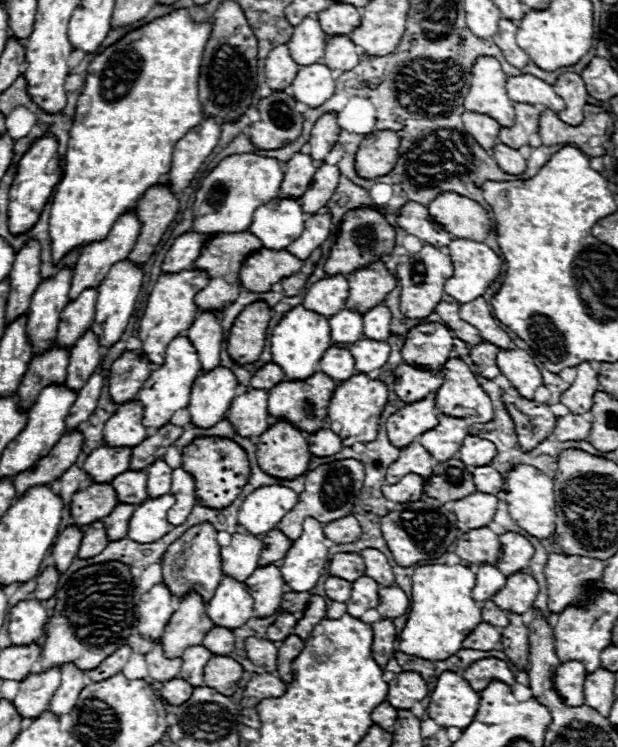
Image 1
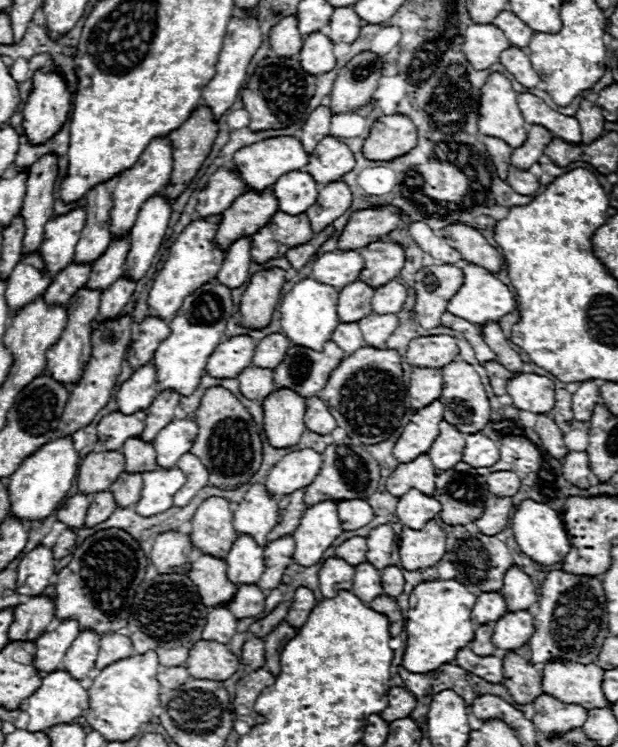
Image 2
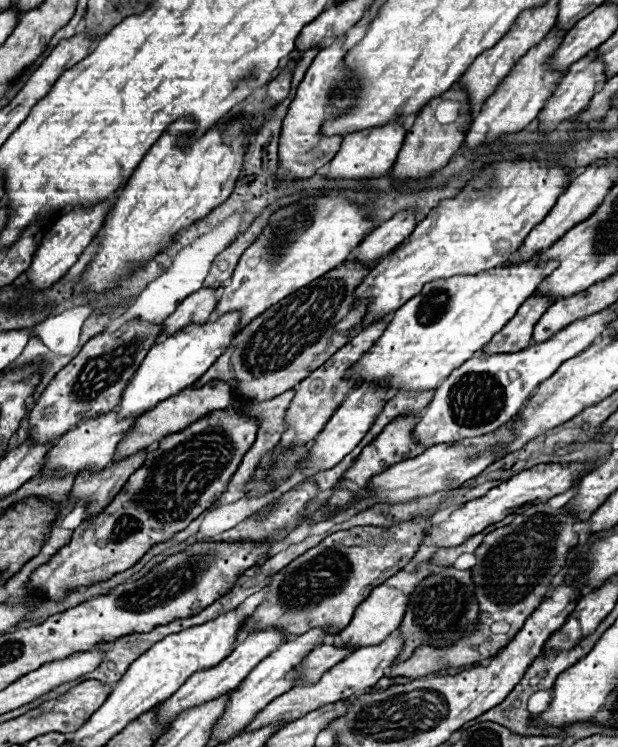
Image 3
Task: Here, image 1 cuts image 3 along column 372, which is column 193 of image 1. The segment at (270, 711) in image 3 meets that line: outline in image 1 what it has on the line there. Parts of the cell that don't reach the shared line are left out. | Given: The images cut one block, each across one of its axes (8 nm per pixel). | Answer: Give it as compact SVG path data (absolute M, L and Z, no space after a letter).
M202 644L186 648L182 654L184 664L178 678L188 680L192 686L200 686L204 682L204 666L206 666L206 660L210 660L210 656L212 652L206 650Z

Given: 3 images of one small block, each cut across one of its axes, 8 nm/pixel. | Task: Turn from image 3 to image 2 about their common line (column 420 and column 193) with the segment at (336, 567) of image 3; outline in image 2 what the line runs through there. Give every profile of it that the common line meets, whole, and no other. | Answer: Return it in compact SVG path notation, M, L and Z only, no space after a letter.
M206 498L192 518L192 544L206 554L216 554L226 558L232 544L238 538L234 530L232 504L226 498Z

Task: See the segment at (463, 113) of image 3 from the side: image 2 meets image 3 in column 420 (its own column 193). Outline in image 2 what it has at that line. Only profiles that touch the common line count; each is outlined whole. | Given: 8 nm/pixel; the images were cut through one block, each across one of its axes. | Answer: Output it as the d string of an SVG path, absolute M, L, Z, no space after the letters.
M200 104L194 110L194 116L190 116L190 120L186 120L186 124L182 124L182 128L176 128L174 132L170 132L172 138L172 148L174 148L174 164L172 164L172 176L170 176L170 184L166 184L164 188L164 196L174 200L178 198L188 184L192 182L192 178L196 176L196 172L200 170L202 162L206 160L206 156L210 154L210 148L214 144L214 138L218 134L218 122L212 116L212 110L206 104Z

